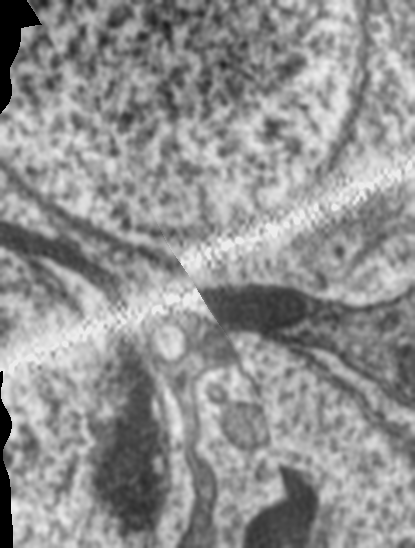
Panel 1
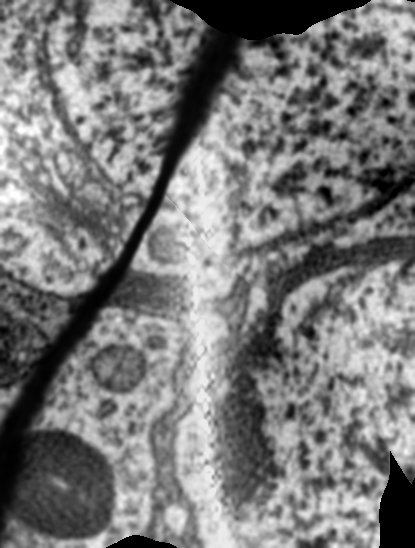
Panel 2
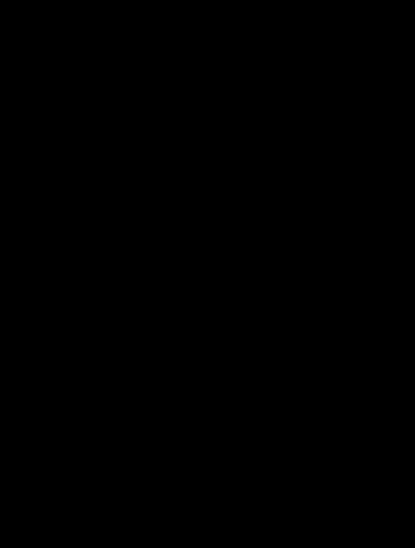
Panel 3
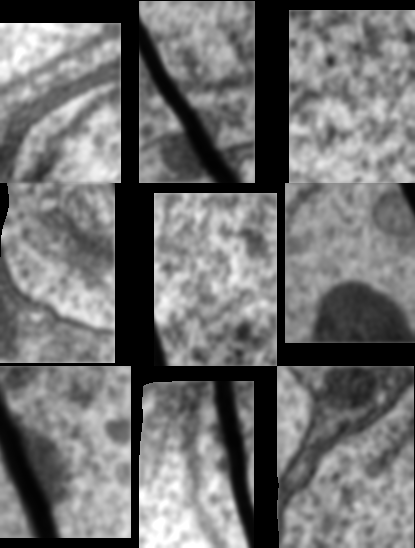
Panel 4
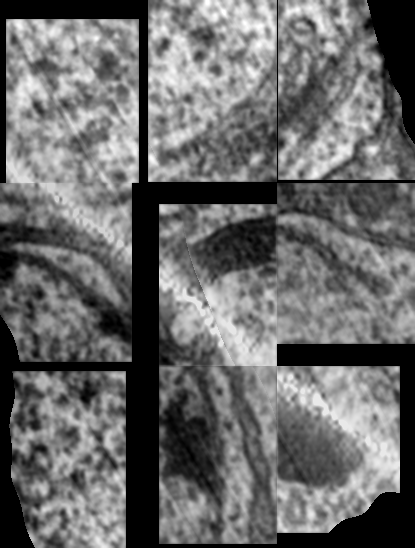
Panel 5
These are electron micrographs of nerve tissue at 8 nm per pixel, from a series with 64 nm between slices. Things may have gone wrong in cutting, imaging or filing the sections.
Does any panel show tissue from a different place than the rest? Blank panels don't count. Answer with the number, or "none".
none

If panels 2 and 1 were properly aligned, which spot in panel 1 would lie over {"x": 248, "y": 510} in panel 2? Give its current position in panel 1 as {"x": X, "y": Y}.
{"x": 117, "y": 524}

